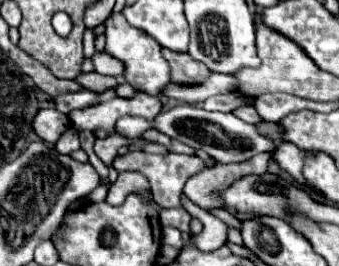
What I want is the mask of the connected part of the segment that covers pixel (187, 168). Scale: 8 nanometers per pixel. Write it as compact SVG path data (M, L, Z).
M139 148L129 150L125 156L117 156L113 162L117 172L125 172L125 170L133 170L143 174L149 184L151 184L151 192L157 204L161 204L163 208L181 208L181 194L183 194L183 186L185 182L195 176L197 172L205 170L207 164L205 160L201 160L199 156L187 156L187 154L167 154L167 156L159 156L159 154L147 154Z

